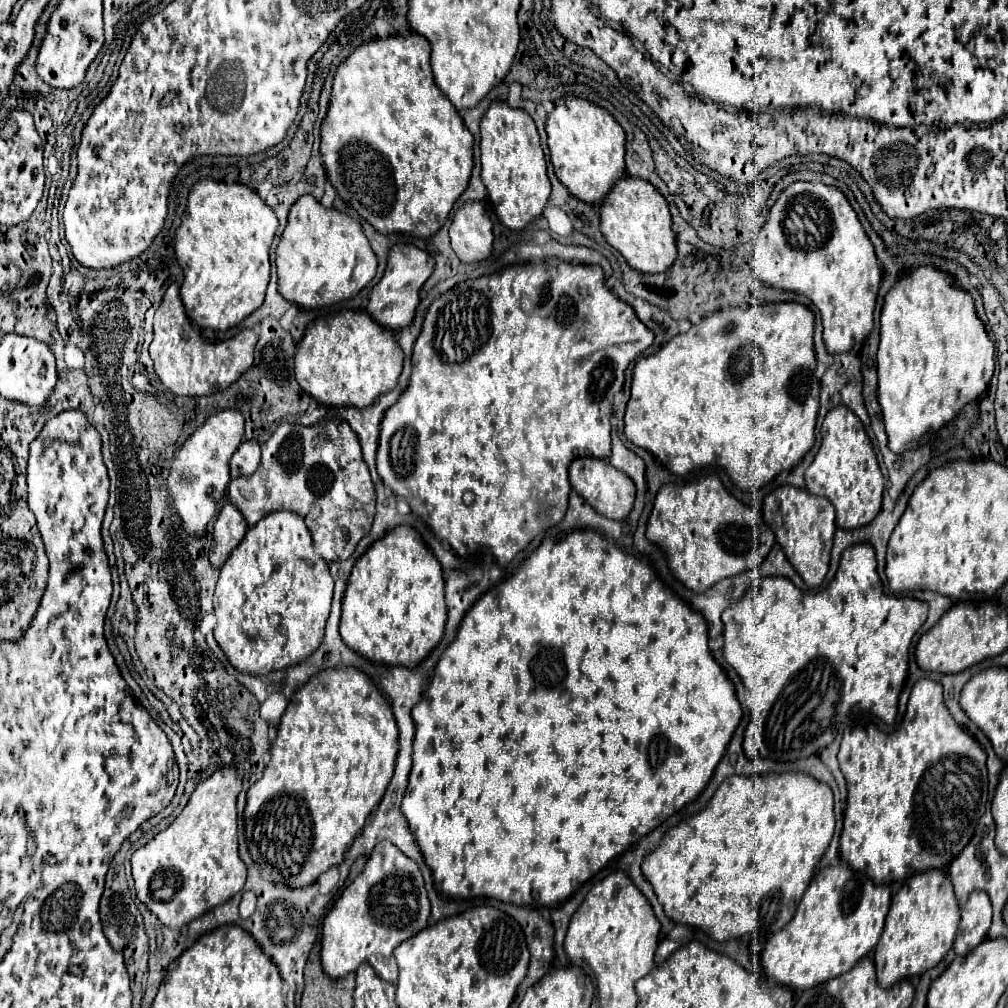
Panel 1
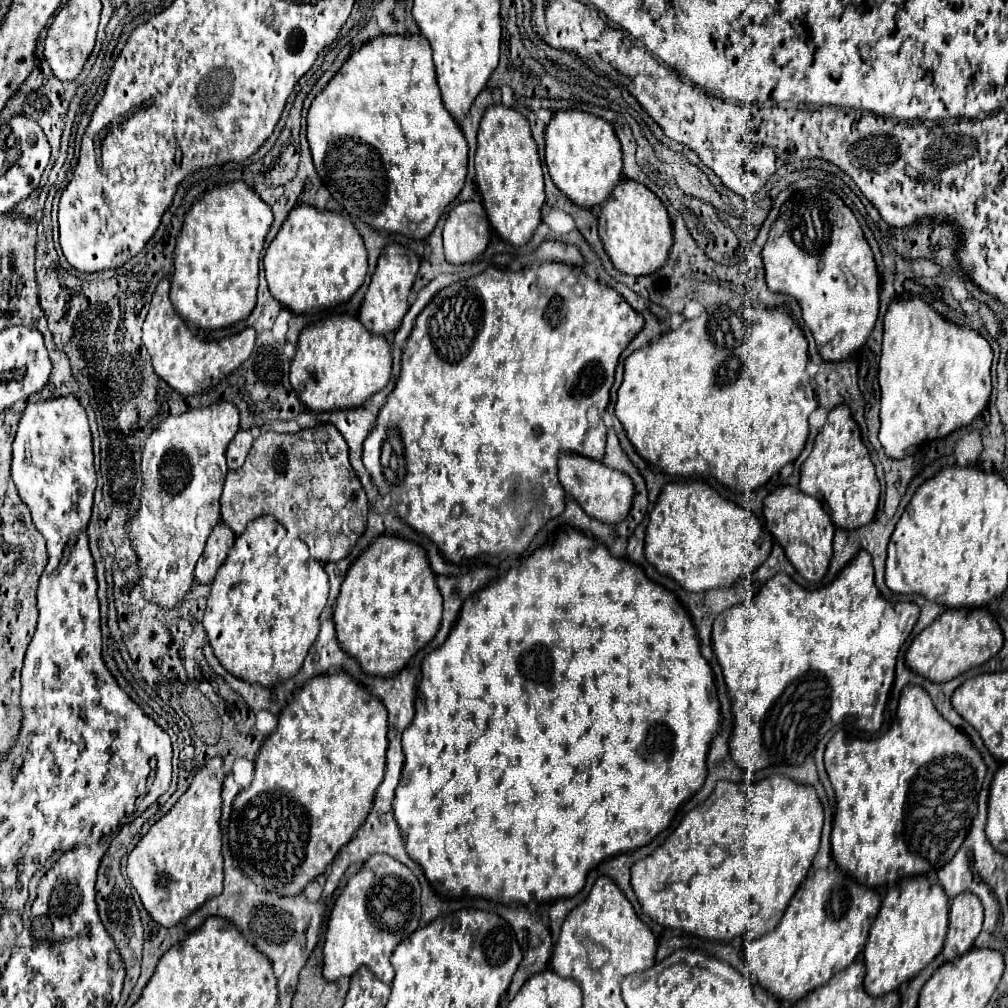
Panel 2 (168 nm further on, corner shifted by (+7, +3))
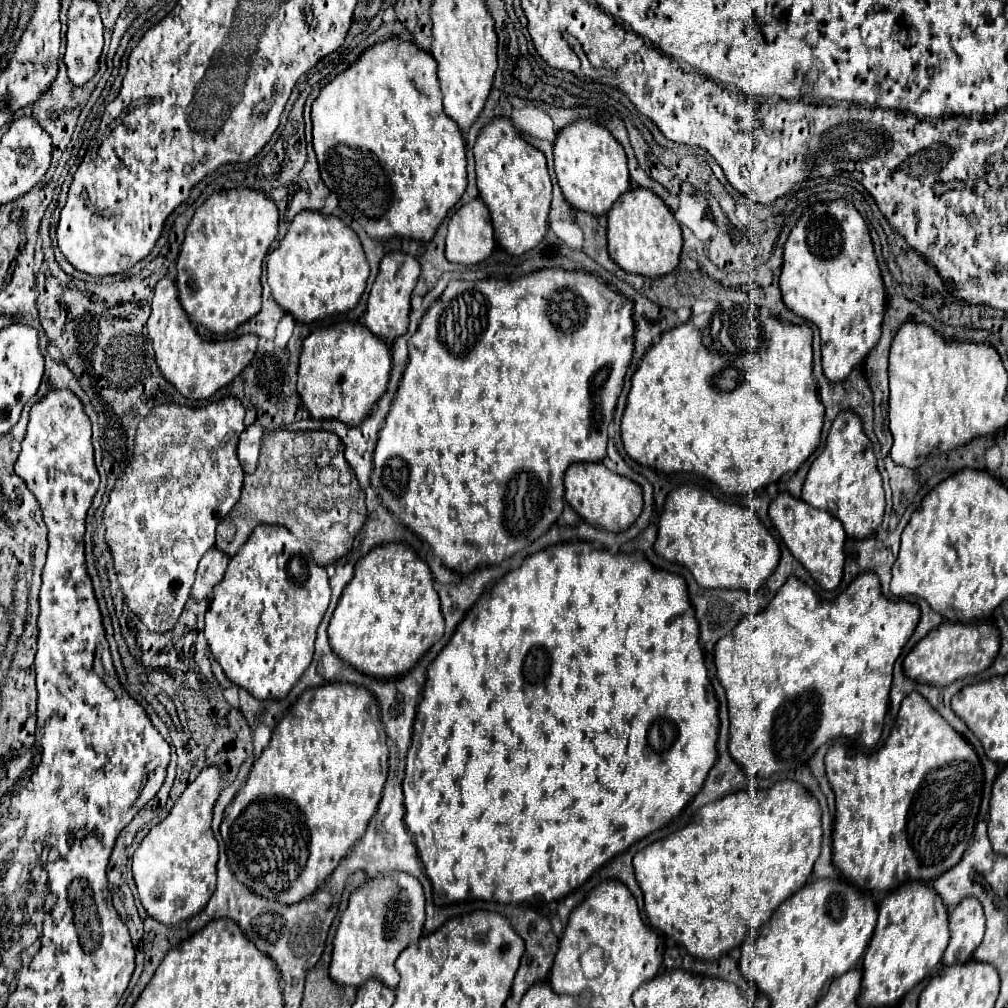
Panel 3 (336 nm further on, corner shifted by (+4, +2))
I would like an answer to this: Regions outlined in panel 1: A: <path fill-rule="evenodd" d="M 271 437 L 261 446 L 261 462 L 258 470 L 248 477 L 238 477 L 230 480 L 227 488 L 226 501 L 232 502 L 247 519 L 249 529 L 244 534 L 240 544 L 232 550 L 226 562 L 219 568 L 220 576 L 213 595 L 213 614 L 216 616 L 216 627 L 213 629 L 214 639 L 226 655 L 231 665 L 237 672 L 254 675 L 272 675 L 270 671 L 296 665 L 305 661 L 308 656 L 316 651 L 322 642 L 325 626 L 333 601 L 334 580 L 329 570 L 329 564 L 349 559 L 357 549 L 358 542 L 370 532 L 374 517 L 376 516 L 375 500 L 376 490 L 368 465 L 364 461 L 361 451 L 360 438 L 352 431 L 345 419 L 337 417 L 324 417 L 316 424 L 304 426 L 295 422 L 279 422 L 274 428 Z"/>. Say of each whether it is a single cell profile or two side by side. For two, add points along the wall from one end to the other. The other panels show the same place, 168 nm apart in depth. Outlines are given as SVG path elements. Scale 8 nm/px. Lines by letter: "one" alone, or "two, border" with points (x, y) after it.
A: two, border (249, 526), (273, 510), (294, 510), (306, 524), (311, 535), (314, 550), (328, 564)

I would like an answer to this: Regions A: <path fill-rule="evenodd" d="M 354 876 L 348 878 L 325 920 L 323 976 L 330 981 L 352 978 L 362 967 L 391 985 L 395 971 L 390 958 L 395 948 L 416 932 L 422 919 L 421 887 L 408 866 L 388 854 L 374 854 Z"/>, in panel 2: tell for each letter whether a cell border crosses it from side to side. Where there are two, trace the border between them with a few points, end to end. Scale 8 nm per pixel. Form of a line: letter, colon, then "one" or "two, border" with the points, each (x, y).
A: one

